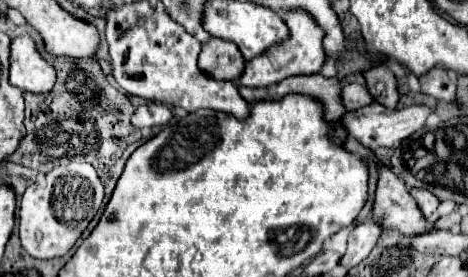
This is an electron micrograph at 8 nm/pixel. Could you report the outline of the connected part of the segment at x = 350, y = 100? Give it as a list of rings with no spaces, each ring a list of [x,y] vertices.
[[[345,83],[343,89],[341,89],[341,103],[343,107],[349,111],[349,109],[359,109],[359,107],[365,107],[373,101],[371,93],[357,85],[357,83]]]

